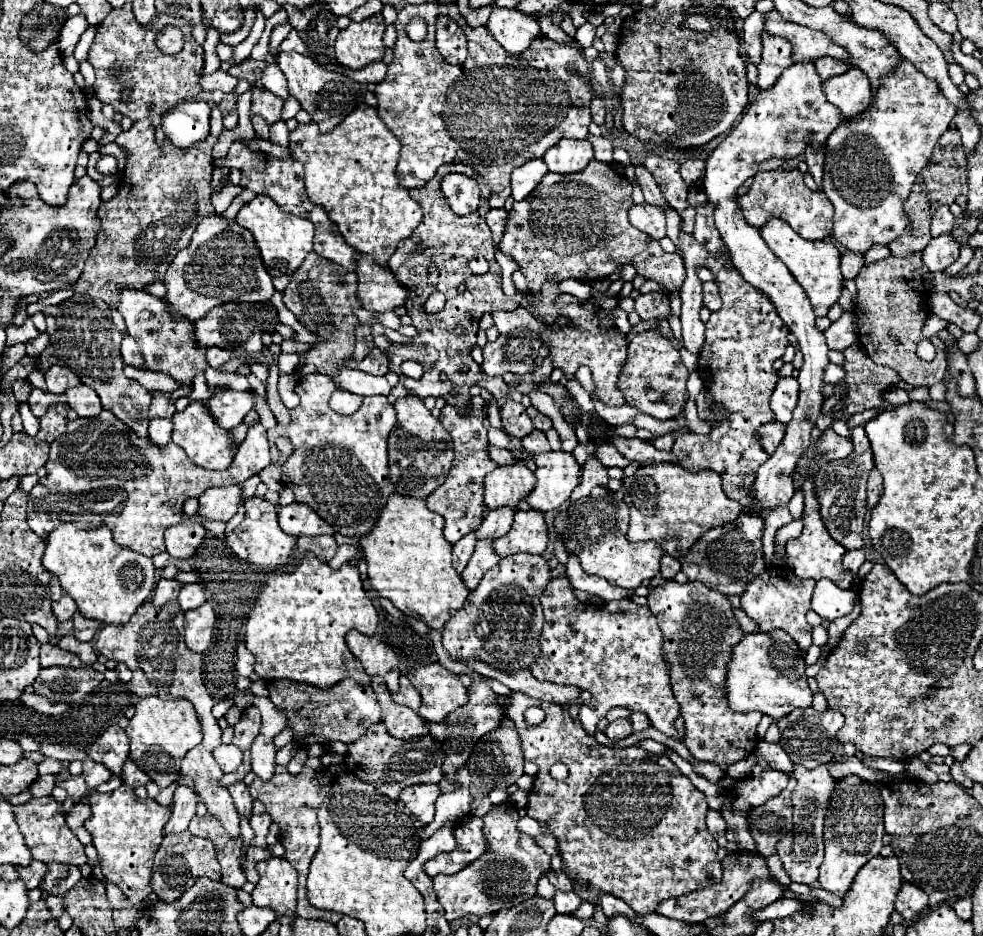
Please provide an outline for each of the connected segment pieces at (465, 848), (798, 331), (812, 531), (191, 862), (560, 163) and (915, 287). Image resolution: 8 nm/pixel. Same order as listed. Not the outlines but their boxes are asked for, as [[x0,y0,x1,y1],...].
[[424,816,488,876],[704,62,842,514],[786,480,852,588],[152,830,220,902],[544,138,594,174],[854,254,946,386]]

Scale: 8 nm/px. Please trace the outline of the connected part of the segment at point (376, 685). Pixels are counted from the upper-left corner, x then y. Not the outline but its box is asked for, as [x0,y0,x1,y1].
[372,676,426,740]

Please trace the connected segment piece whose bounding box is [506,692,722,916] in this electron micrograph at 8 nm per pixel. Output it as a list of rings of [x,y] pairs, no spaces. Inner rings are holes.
[[[520,692],[512,694],[512,704],[506,714],[508,718],[512,716],[512,722],[516,724],[524,758],[536,762],[540,768],[528,796],[528,816],[546,822],[550,832],[556,836],[566,874],[572,880],[578,878],[590,886],[588,892],[578,894],[582,900],[596,902],[596,894],[602,890],[622,898],[636,914],[648,916],[656,912],[658,902],[690,894],[722,878],[722,866],[716,856],[718,842],[706,828],[706,796],[676,768],[674,762],[670,762],[670,758],[648,756],[648,752],[640,750],[636,744],[622,750],[599,744],[584,732],[580,720],[572,720],[562,706],[534,700]],[[530,706],[540,706],[546,712],[542,724],[532,726],[524,720],[524,712]],[[554,762],[564,762],[568,766],[570,776],[564,782],[554,782],[550,778],[548,770]]]

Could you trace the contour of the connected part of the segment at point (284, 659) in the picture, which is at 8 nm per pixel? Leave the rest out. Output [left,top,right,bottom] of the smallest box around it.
[246,552,378,688]

